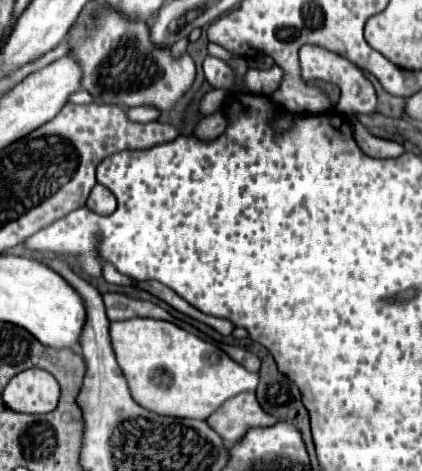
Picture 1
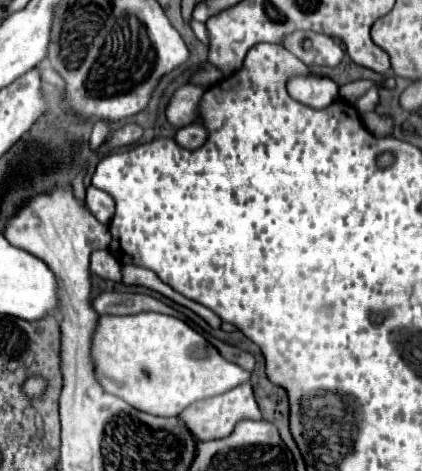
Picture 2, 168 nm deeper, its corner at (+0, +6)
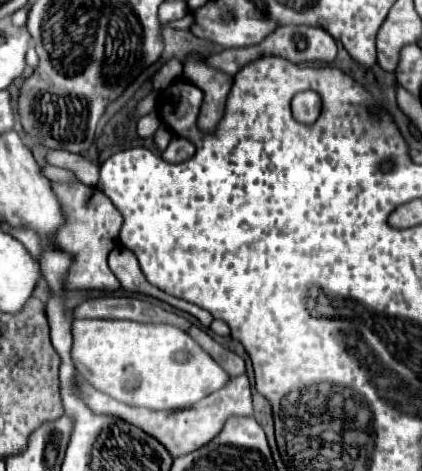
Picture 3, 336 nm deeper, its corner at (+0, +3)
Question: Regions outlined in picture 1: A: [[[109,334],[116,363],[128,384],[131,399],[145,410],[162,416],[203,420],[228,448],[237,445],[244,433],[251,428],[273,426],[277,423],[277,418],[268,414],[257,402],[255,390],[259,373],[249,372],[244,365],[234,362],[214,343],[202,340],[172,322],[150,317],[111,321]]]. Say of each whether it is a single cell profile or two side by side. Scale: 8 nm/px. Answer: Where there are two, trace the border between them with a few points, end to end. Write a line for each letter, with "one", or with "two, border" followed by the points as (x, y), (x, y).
A: two, border (254, 391), (243, 391), (229, 397), (205, 421)

